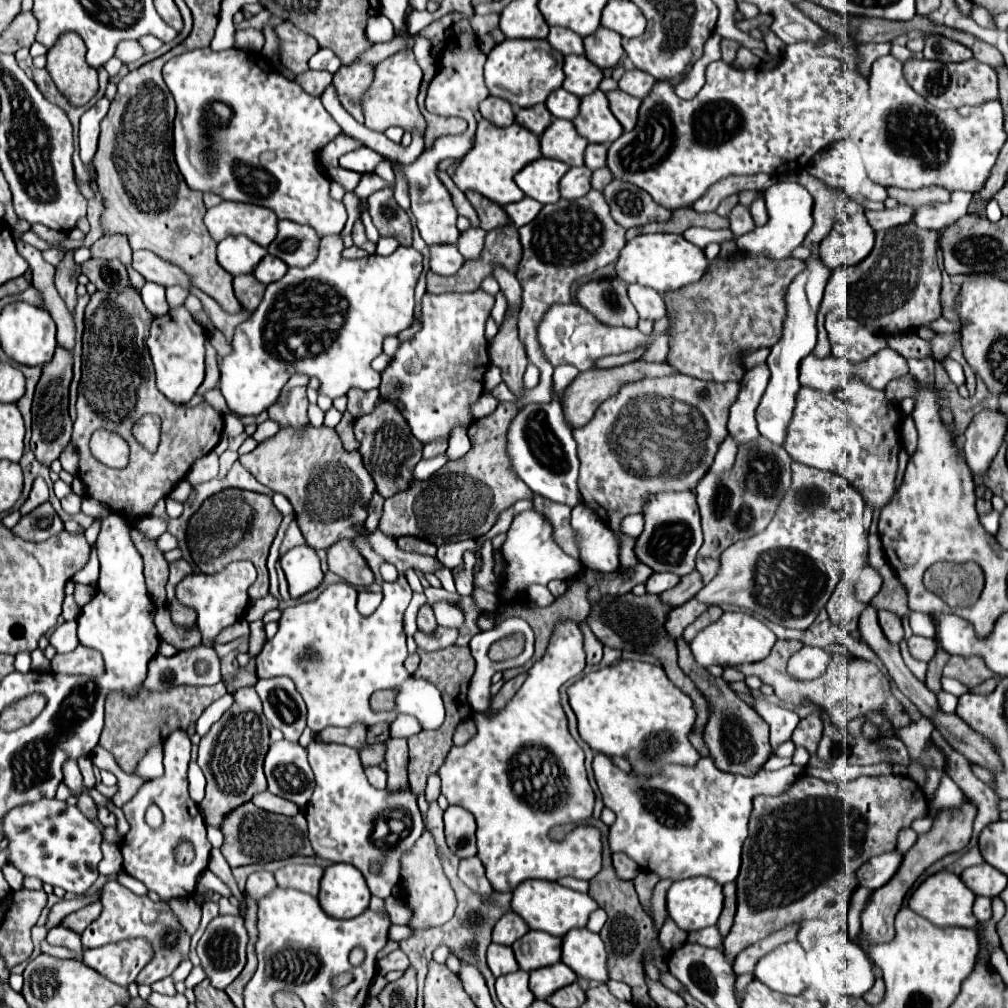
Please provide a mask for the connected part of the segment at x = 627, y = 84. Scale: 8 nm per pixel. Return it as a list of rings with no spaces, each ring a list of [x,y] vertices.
[[[627,70],[623,74],[623,78],[619,80],[619,88],[623,92],[627,92],[627,94],[631,94],[635,98],[641,98],[641,100],[649,94],[653,84],[655,84],[655,78],[641,72],[641,70]]]

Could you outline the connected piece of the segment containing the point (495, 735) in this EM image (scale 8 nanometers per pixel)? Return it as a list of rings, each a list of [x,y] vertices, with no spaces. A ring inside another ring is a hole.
[[[559,622],[545,656],[533,664],[529,678],[513,700],[495,714],[477,712],[473,716],[477,734],[467,744],[453,746],[437,772],[441,778],[441,794],[449,804],[463,806],[475,816],[477,856],[481,858],[487,878],[497,892],[513,892],[529,878],[559,880],[563,876],[573,876],[579,880],[591,880],[601,870],[601,834],[597,828],[585,826],[587,818],[593,814],[595,796],[585,774],[583,750],[569,734],[567,716],[559,702],[559,688],[567,680],[579,676],[583,668],[585,652],[579,626],[573,622]],[[559,824],[575,824],[577,830],[573,830],[563,842],[553,842],[549,838],[549,830]]]

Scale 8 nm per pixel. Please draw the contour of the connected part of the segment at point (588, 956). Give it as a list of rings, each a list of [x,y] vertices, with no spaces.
[[[587,928],[569,930],[569,934],[565,934],[561,962],[565,962],[581,978],[609,982],[605,944],[599,934],[593,934]]]

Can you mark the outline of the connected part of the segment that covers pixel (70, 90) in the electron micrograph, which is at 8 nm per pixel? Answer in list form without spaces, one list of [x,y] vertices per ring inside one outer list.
[[[75,32],[61,34],[47,52],[47,70],[73,106],[87,104],[99,90],[97,70],[85,62],[85,52],[85,42]]]

